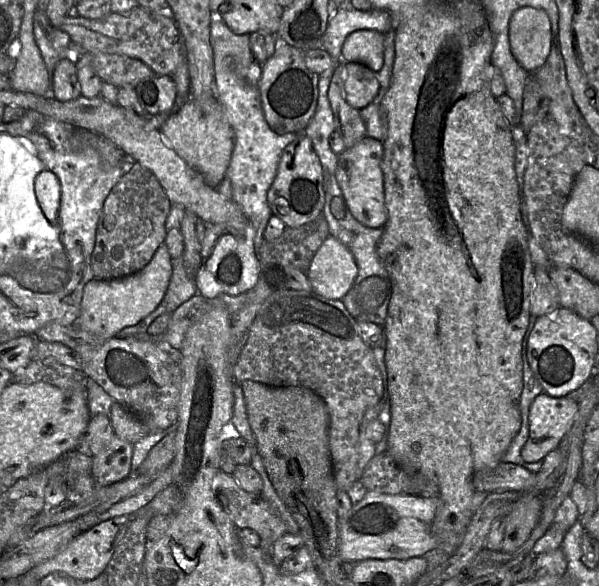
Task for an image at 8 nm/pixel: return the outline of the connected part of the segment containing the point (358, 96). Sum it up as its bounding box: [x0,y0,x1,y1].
[344,62,379,110]

